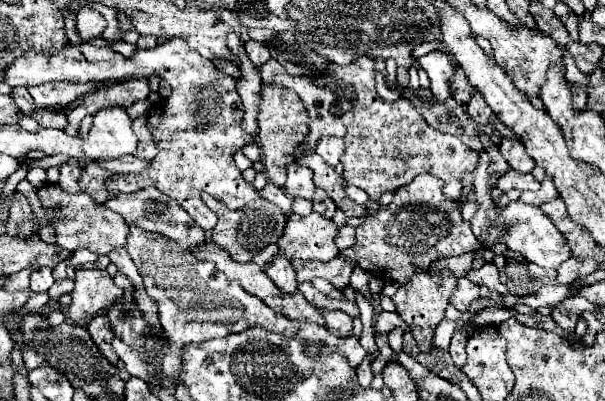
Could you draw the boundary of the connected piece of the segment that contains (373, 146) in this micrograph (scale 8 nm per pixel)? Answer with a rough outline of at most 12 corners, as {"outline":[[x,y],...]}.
{"outline":[[375,62],[329,64],[315,84],[351,90],[343,178],[371,200],[417,174],[459,174],[478,153],[431,128],[409,100],[385,102]]}

